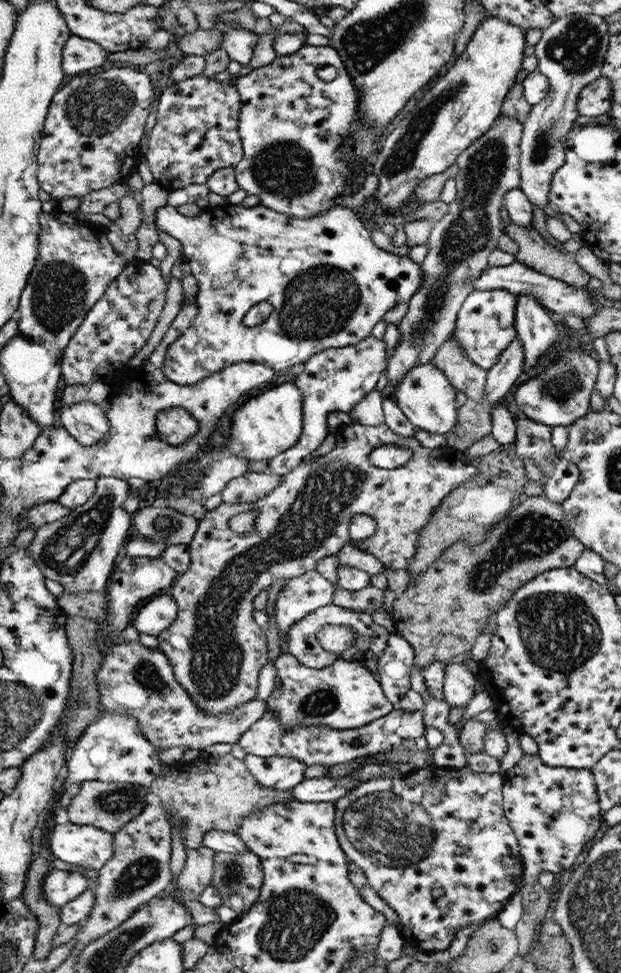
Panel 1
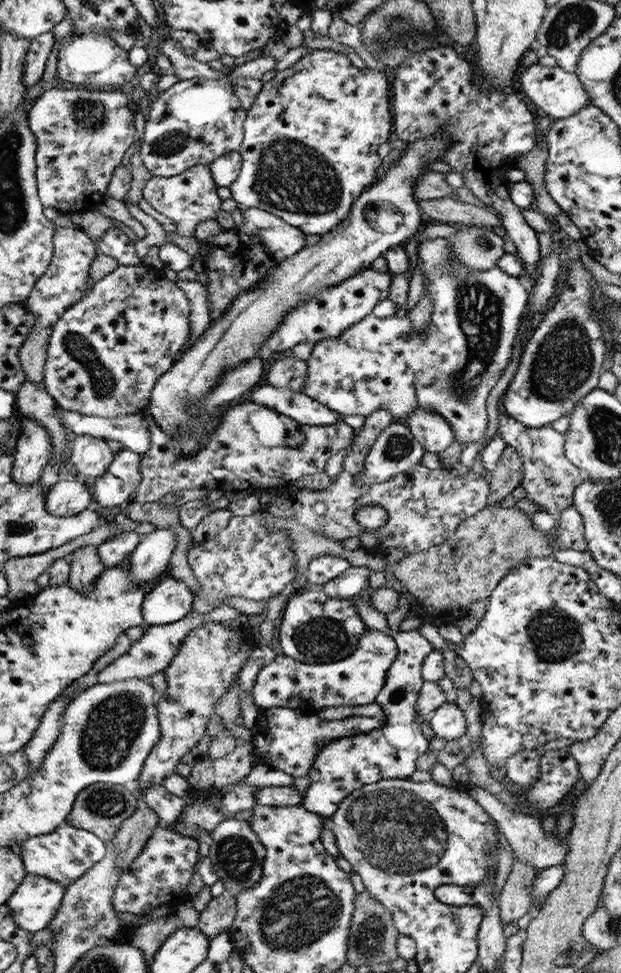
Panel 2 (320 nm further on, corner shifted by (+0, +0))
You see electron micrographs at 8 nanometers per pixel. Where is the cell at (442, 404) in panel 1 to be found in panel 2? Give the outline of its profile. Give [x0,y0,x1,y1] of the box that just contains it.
[405,408,455,452]

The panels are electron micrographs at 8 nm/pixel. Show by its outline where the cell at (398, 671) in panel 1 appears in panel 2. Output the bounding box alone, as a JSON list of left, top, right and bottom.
[300,630,435,818]

